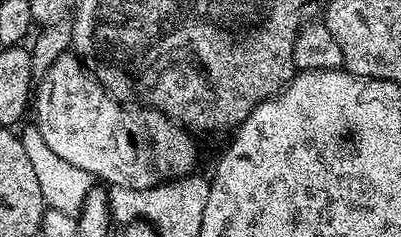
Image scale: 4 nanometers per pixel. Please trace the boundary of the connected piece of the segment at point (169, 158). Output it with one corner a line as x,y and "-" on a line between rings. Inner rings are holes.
66,54
61,57
47,70
44,77
39,80
35,88
35,106
37,102
37,119
35,125
39,133
42,135
43,141
64,161
69,162
73,166
85,170
88,174
96,178
98,181
106,180
106,185
127,186
133,187
135,190
143,190
144,188
151,188
157,184
162,184
168,180
175,180
178,177
186,177
194,171
196,166
196,146
194,144
194,137
190,135
186,129
178,126
176,123
170,121
169,117
164,112
159,111
158,108
152,106
136,106
137,108
124,108
121,104
116,104
111,97
105,96
105,92
92,80
91,77
85,73
85,68
81,64
82,61
76,55

